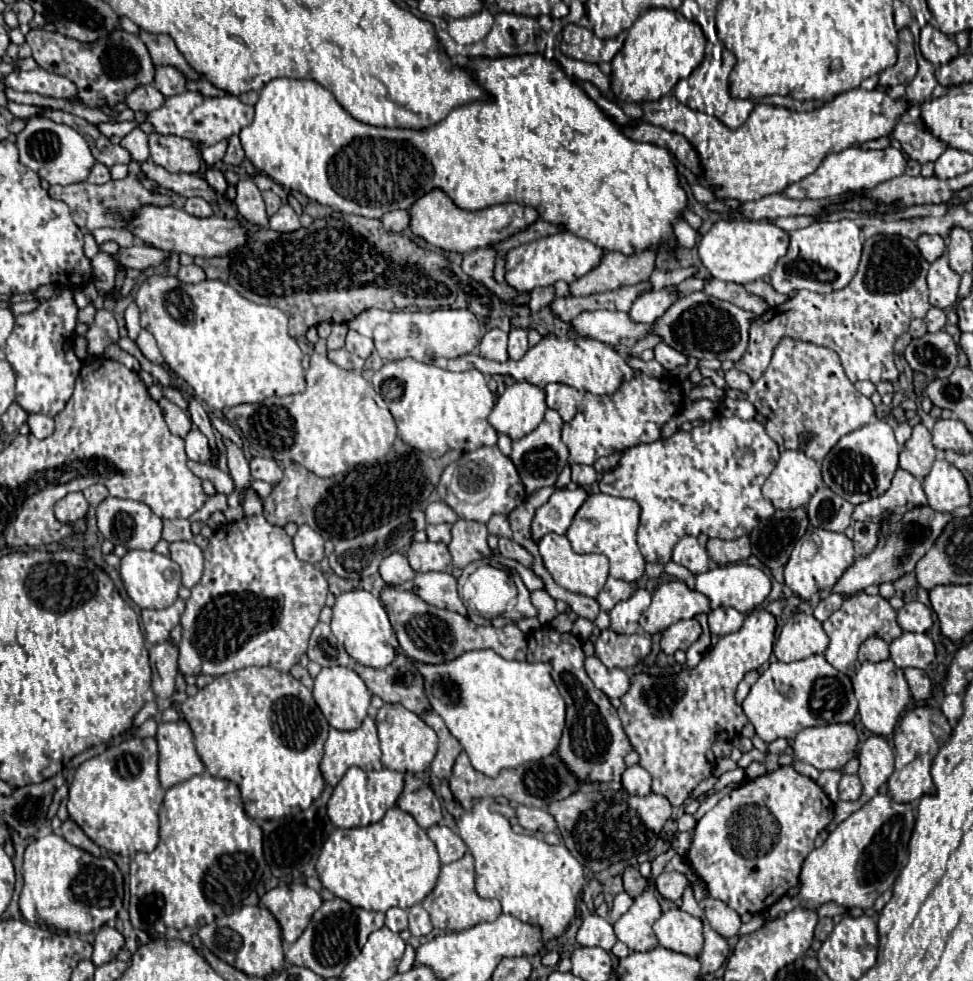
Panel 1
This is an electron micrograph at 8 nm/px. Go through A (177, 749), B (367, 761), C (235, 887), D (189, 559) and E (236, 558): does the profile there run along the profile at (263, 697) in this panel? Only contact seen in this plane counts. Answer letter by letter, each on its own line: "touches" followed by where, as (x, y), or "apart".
A: touches (194, 743)
B: touches (322, 757)
C: touches (240, 794)
D: apart
E: touches (254, 665)

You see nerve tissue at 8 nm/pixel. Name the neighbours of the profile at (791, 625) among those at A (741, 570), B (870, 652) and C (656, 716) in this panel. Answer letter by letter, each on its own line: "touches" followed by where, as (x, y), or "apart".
A: apart
B: apart
C: touches (772, 645)

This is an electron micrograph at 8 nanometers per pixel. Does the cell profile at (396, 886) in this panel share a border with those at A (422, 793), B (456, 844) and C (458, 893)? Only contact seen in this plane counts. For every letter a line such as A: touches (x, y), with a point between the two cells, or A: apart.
A: touches (412, 816)
B: touches (435, 846)
C: touches (434, 885)

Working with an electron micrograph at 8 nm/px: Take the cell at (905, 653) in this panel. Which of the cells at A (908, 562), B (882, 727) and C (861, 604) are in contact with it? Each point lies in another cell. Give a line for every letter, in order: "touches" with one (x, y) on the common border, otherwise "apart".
A: apart
B: touches (895, 664)
C: touches (896, 637)

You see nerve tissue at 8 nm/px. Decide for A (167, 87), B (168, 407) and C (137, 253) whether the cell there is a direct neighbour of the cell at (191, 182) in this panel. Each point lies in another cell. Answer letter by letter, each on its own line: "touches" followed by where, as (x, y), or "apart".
A: apart
B: apart
C: apart

